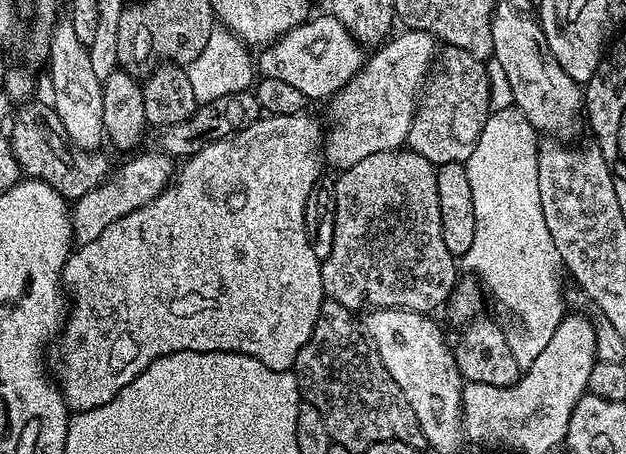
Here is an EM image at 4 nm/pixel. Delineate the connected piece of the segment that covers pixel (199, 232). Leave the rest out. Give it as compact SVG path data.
M303 112L294 115L274 115L257 118L248 128L228 136L224 140L210 142L200 152L185 159L180 169L175 173L171 183L156 200L144 204L144 208L136 208L128 216L120 216L96 240L78 246L66 259L62 278L70 278L74 274L106 274L106 338L102 344L80 344L76 354L64 362L64 376L56 376L56 385L62 391L67 407L71 411L91 410L100 408L100 404L108 404L119 394L125 386L132 384L148 364L157 358L163 358L176 352L195 350L196 352L216 352L223 350L229 354L243 354L260 360L273 370L293 371L294 361L313 334L317 324L323 299L326 298L324 284L322 283L322 264L312 252L312 244L308 240L308 232L304 228L306 219L306 205L310 195L319 185L318 177L324 171L324 126L314 118L309 118L309 113Z

